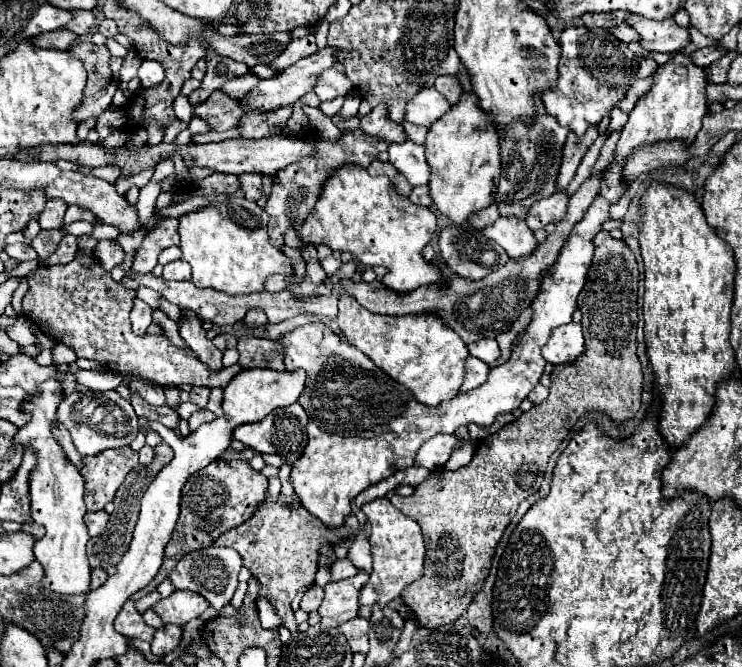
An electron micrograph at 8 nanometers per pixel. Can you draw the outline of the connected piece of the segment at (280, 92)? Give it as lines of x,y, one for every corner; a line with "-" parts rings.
327,46
327,48
323,48
323,50
317,50
317,52
311,54
309,58
301,58
301,62
295,62
295,64
289,66
287,70
279,72
275,78
271,78
271,80
261,80
259,86
257,86
253,92
249,92
249,94
241,100
241,104
247,106
249,110
277,110
277,108
281,108
281,106
293,104
293,102
299,100
303,94
307,94
307,92
313,90
313,82
317,82
317,78
321,76
323,70
329,70
329,68
333,68
333,66
337,64
337,54
339,54
339,50

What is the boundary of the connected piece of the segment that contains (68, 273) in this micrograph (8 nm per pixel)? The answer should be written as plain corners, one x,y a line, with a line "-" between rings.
77,252
75,260
71,260
65,266
41,264
27,274
27,282
29,282
29,292
23,298
23,316
29,318
31,322
35,322
43,334
73,348
77,358
95,360
103,368
107,368
115,374
133,374
137,378
155,382
159,386
191,384
191,386
207,386
207,388
215,388
215,386
225,388
229,384
229,380
243,370
239,364
235,364
235,366
213,372
191,350
181,350
175,344
171,344
171,340
167,336
135,336
131,330
131,320
129,320
129,312
131,312
133,300
135,300
135,290
125,288
123,282
115,282
111,278
111,274
97,262
97,258
93,254

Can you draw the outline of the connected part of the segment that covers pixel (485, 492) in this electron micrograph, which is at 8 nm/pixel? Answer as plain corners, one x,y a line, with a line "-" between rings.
601,230
595,236
595,258
587,276
587,284
579,294
579,310
583,312
583,332
585,332
585,354
577,358
573,364
555,366
551,372
551,390
549,398
545,398
541,404
533,406
529,412
523,414
513,424
503,426
495,434
487,436
481,446
477,448
473,460
455,472
447,470
435,470
425,482
421,482
415,492
409,498
393,496
393,504
399,506
399,510
413,518
425,538
427,546
427,562
425,572
421,580
409,584
401,598
403,602
413,610
417,622
429,630
441,628
445,624
451,624
453,620
461,618
465,610
469,608
469,602
477,596
477,590
481,590
485,578
489,576
491,560
495,554
495,548
509,526
511,518
517,512
517,506
531,494
535,494
541,486
543,472
547,468
547,460
551,458
553,450
559,448
563,438
569,434
569,430
575,426
575,422
585,416
591,410
599,410
607,414
613,422
625,424
635,416
635,412
641,408
641,364
637,358
637,284
639,284
639,270
635,256
631,254
629,246
623,240
613,240
609,232

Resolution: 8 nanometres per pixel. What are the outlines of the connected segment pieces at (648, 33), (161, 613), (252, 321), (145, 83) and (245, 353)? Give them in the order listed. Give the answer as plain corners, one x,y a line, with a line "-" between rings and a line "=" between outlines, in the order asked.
631,14
629,24
641,34
641,46
651,52
679,52
691,44
689,28
675,24
673,18
657,22
=
175,590
169,598
159,600
153,606
153,612
165,622
165,624
177,624
183,626
193,618
199,618
209,608
209,602
195,592
187,590
=
249,310
243,318
243,324
247,328
259,328
259,326
265,326
267,324
267,316
263,310
=
143,60
143,64
139,66
137,76
139,76
143,88
151,88
165,78
165,68
155,60
=
245,336
237,342
237,350
241,354
239,364
245,368
275,368
285,370
283,362
283,346
273,340

